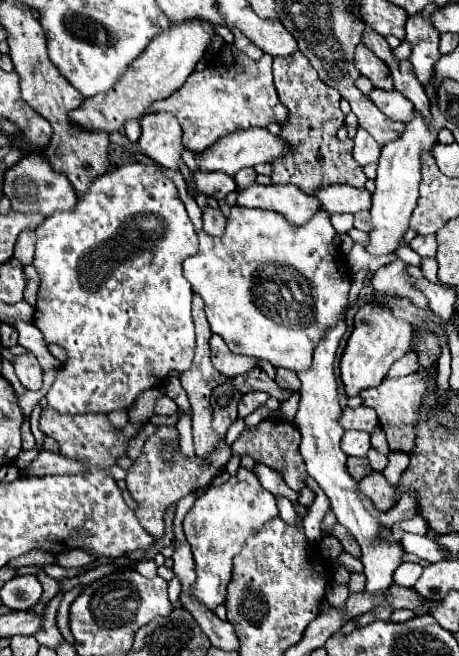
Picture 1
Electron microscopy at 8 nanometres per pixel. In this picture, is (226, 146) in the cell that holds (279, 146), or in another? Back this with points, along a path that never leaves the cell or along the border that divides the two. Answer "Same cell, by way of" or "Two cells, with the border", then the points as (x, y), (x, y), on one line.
Same cell, by way of (235, 144)

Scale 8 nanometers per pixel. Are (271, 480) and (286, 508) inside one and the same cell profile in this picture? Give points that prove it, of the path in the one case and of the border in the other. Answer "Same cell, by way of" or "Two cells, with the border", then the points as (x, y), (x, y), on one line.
Two cells, with the border (276, 496), (285, 496), (293, 504), (295, 504)

